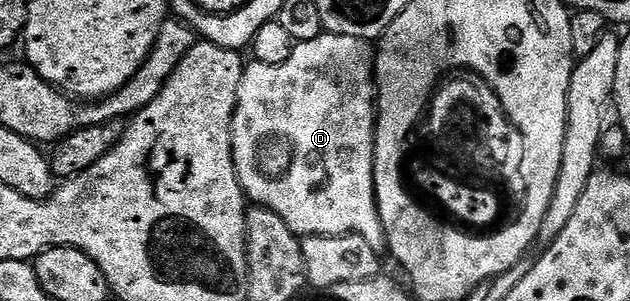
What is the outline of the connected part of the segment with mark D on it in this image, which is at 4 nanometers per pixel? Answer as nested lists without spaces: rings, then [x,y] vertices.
[[[322,31],[311,42],[294,43],[291,58],[279,62],[279,66],[267,66],[256,62],[245,64],[245,73],[237,87],[237,104],[233,110],[233,124],[229,128],[229,146],[233,154],[233,166],[237,182],[246,201],[256,207],[266,208],[279,216],[298,237],[306,236],[358,236],[375,249],[386,247],[385,231],[377,209],[377,195],[373,181],[373,139],[377,137],[377,110],[375,107],[375,52],[370,41],[347,38],[343,34]]]

